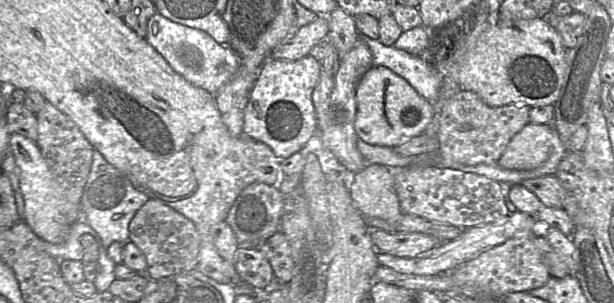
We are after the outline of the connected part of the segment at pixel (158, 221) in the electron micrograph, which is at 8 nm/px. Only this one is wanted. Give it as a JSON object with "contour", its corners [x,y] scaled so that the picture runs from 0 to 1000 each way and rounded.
{"contour":[[[243,657],[221,700],[210,739],[210,795],[236,842],[238,908],[249,927],[311,901],[321,884],[326,802],[318,743],[261,660]]]}

